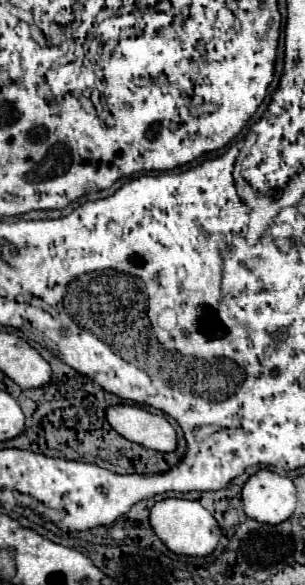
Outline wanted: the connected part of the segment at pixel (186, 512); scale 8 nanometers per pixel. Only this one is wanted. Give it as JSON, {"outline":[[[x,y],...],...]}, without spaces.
{"outline":[[[164,498],[156,502],[150,510],[150,526],[154,528],[156,536],[172,550],[174,554],[188,554],[188,556],[208,556],[220,540],[220,526],[214,516],[200,506],[200,502],[184,500],[184,498]]]}

